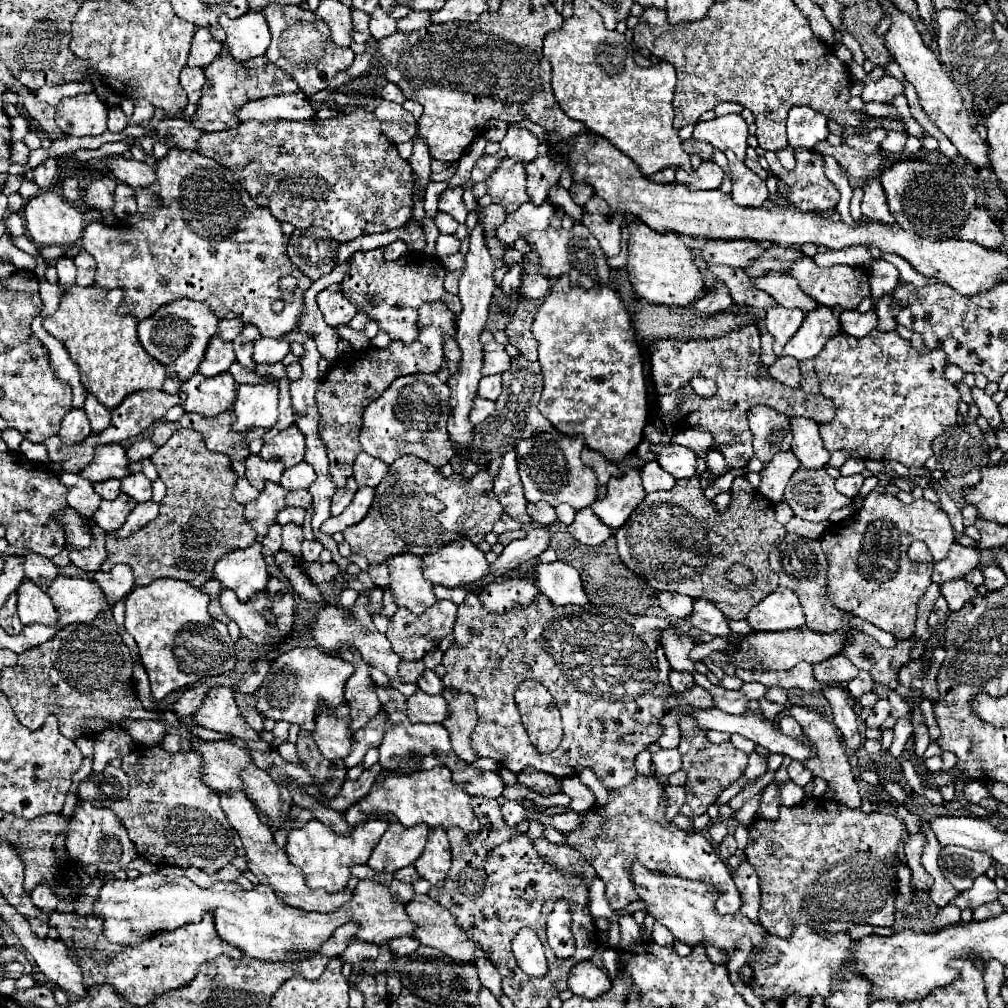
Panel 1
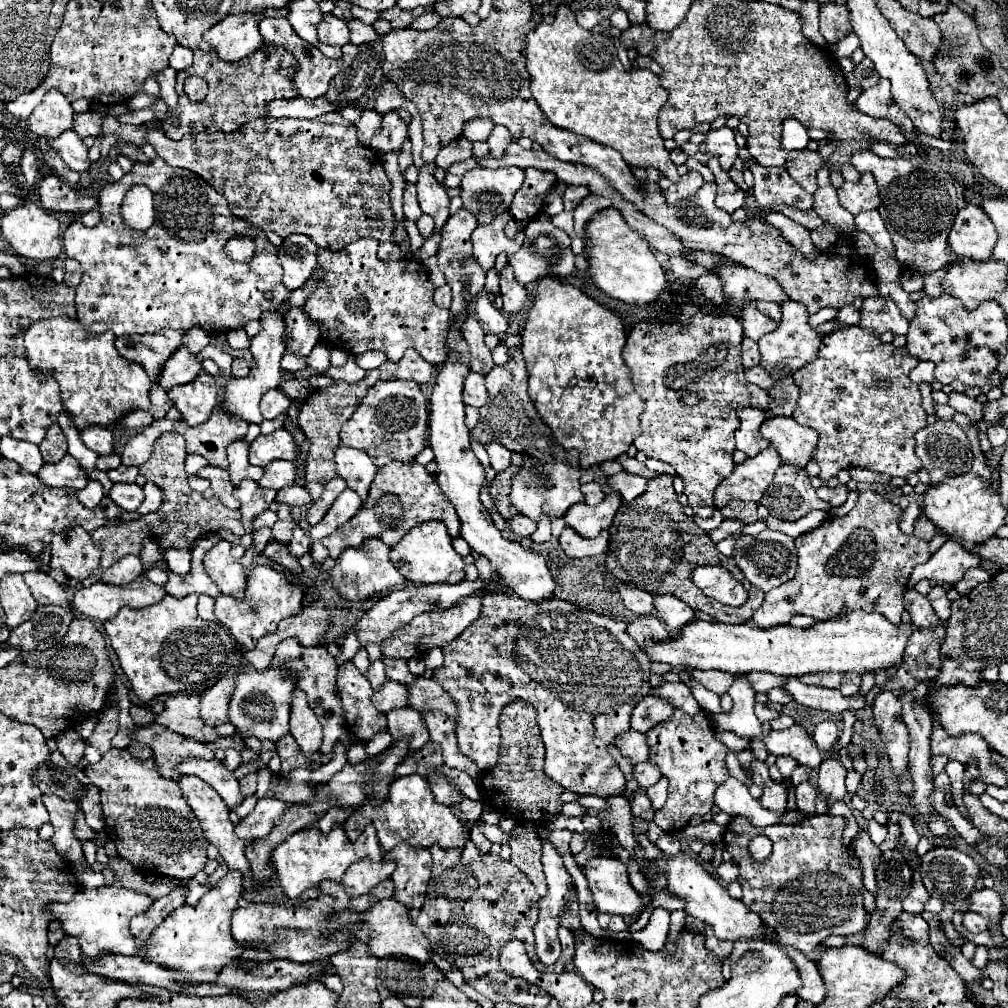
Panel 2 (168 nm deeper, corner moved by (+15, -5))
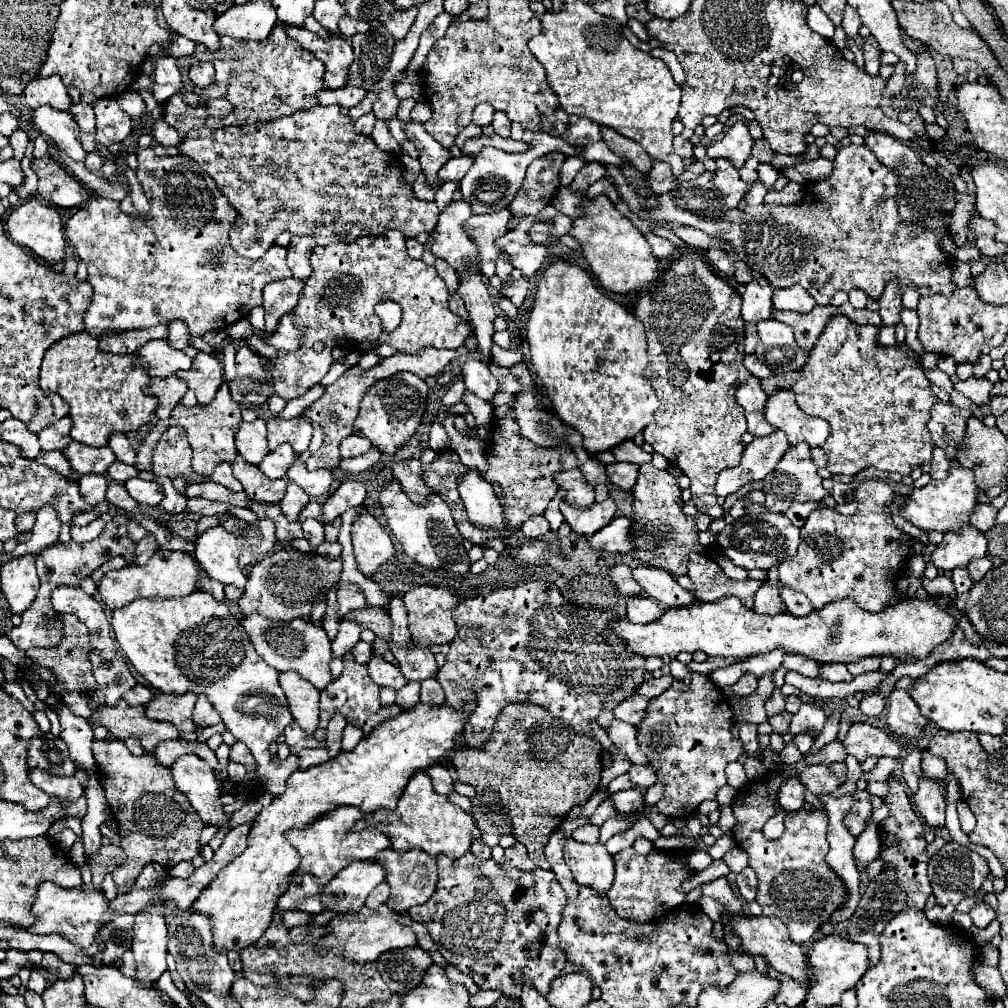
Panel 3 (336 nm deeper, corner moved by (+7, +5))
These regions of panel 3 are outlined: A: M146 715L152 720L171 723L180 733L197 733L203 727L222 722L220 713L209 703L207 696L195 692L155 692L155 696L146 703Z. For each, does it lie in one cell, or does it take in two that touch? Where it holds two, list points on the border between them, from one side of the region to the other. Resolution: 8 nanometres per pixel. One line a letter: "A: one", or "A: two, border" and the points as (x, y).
A: two, border (199, 695), (194, 704), (191, 718), (202, 727)

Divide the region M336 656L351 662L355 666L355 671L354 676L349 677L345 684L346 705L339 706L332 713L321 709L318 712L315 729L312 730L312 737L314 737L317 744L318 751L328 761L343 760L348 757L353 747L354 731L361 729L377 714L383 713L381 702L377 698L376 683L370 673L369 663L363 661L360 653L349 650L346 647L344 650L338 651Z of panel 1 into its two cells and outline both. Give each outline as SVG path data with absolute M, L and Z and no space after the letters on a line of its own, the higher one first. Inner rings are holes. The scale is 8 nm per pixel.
M344 648L336 656L355 666L354 676L345 684L345 698L351 708L351 732L358 731L377 714L383 713L381 702L377 698L376 683L370 673L369 663L363 661L360 653Z
M347 704L339 706L332 713L324 709L318 712L312 737L324 759L337 761L349 756L354 735L350 723L351 708Z

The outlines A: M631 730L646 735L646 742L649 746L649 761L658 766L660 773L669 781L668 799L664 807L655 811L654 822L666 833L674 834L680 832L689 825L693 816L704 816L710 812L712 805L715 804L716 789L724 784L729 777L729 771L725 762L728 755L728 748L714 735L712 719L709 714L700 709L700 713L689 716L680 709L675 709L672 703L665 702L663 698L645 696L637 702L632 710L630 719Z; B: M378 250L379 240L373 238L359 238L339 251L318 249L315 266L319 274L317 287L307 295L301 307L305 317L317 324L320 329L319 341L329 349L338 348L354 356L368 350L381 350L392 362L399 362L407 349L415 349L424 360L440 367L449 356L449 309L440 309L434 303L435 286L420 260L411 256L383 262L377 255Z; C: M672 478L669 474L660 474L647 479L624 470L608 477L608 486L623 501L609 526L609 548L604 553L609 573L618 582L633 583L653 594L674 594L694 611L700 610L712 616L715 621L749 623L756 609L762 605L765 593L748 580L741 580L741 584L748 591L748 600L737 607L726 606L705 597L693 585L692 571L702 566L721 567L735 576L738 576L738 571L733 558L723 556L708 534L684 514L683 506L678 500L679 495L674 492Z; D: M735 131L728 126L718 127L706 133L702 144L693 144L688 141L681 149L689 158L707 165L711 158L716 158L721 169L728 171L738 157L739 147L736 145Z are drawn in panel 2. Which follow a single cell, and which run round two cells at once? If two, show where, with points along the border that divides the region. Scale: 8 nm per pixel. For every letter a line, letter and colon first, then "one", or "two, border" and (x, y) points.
A: two, border (675, 709), (668, 719), (653, 725), (644, 733)
B: one
C: two, border (647, 479), (646, 488), (642, 493), (630, 501), (623, 502)
D: one

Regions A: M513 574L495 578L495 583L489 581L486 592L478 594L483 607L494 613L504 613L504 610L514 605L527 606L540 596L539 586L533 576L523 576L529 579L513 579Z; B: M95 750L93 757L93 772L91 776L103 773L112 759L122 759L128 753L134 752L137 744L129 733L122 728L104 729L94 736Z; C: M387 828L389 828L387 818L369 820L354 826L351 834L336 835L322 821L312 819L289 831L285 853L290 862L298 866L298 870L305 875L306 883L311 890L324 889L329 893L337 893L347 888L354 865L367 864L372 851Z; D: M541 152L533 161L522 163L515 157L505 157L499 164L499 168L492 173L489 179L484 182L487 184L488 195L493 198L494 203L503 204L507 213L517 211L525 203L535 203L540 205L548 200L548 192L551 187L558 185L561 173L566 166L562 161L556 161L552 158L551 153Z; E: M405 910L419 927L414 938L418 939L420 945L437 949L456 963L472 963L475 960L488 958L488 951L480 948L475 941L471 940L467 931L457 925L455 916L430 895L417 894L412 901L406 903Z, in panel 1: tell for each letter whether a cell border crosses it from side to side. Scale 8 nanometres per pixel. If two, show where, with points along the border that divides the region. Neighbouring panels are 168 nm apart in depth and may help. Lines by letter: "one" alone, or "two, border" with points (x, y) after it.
A: one
B: one
C: one
D: two, border (524, 164), (525, 187), (531, 201)
E: one

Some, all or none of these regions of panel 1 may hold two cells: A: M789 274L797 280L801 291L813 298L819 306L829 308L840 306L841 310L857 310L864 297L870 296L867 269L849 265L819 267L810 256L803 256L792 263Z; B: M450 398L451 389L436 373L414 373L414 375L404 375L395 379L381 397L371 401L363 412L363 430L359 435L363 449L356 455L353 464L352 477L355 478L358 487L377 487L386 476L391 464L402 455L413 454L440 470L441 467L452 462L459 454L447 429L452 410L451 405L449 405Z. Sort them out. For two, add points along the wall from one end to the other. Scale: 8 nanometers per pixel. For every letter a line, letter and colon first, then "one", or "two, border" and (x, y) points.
A: one
B: two, border (361, 450), (382, 459), (389, 466)

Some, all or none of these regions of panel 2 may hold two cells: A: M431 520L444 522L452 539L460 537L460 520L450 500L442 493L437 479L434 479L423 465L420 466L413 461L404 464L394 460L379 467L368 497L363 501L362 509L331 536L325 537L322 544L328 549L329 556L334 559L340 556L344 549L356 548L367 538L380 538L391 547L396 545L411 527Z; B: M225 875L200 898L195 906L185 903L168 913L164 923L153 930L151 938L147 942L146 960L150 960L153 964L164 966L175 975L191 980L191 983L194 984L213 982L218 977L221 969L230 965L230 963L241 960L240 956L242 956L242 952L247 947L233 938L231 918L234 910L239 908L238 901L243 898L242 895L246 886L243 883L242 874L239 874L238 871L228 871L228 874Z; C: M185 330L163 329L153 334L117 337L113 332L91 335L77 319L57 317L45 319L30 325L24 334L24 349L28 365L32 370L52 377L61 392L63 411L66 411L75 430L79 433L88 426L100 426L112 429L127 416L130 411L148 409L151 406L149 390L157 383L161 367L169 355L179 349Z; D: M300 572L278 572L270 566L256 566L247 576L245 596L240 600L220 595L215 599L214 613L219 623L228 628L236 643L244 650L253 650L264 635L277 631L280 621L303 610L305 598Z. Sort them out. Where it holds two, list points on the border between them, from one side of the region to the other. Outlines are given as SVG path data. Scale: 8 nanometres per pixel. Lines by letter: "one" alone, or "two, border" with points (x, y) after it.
A: one
B: one
C: two, border (116, 336), (113, 341), (116, 351), (122, 357), (139, 364), (153, 382)
D: one

